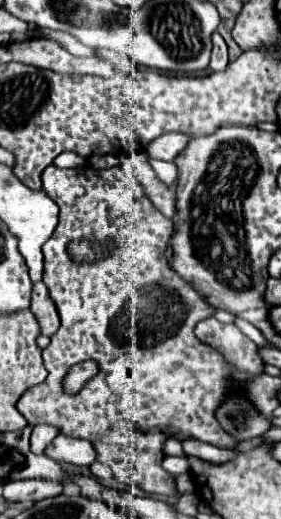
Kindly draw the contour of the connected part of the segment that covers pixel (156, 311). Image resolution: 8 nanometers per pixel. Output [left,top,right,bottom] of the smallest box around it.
[17,165,237,497]

